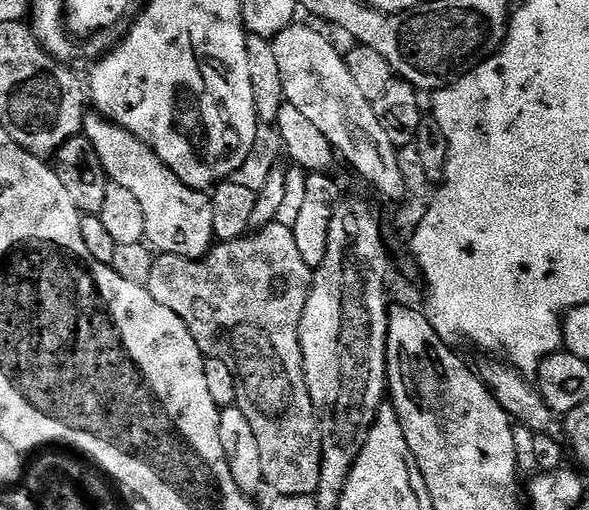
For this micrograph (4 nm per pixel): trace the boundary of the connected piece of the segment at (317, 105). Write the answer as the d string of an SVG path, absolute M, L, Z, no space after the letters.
M301 24L284 28L284 32L280 32L272 39L272 43L277 63L280 64L285 101L301 111L306 119L312 120L317 128L320 128L340 155L341 161L343 158L364 181L371 182L386 198L405 199L407 197L406 182L399 147L395 146L393 138L388 136L384 125L377 119L374 103L368 100L368 96L362 95L358 85L352 81L352 72L348 72L348 64L340 50L338 54L337 48L320 31L313 30L310 26L301 26Z

